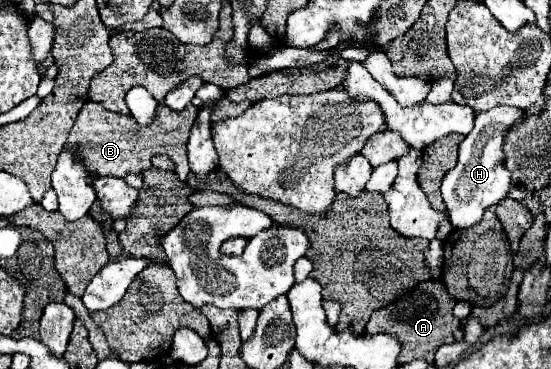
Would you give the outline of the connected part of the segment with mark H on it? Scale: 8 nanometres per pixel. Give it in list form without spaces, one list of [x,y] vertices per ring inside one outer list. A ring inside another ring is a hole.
[[[493,108],[475,114],[475,126],[459,146],[459,160],[453,170],[449,170],[441,184],[443,202],[447,214],[455,228],[469,228],[477,224],[485,208],[499,204],[511,188],[511,172],[503,166],[503,142],[509,128],[525,116],[519,108]]]

